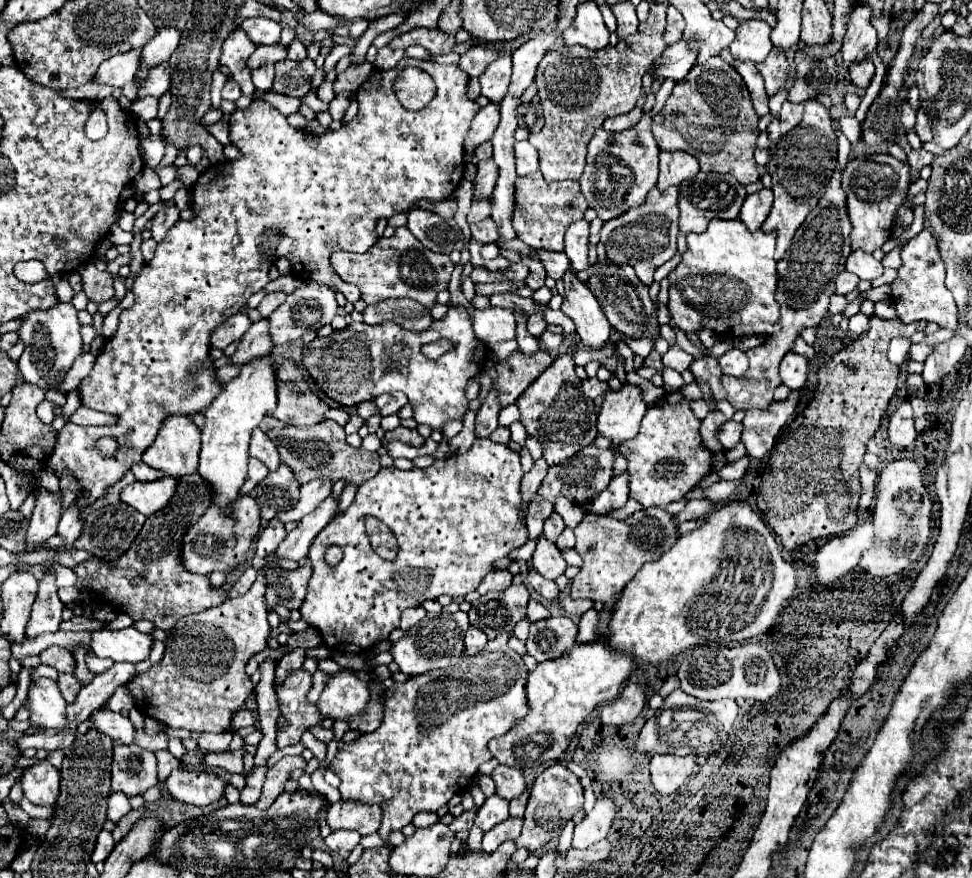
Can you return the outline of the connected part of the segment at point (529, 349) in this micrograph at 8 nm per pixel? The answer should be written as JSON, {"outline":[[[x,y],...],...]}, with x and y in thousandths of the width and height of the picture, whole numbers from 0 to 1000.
{"outline":[[[529,354],[531,356],[531,368],[533,368],[533,377],[531,377],[531,388],[533,388],[533,395],[539,404],[551,404],[556,400],[556,391],[551,384],[547,384],[541,375],[541,361],[535,356],[535,354]]]}

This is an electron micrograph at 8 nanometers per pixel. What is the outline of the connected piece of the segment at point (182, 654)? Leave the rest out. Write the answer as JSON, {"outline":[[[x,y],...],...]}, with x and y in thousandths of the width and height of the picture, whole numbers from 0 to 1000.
{"outline":[[[337,566],[325,582],[315,587],[307,600],[294,609],[290,621],[282,628],[280,639],[274,639],[265,648],[265,659],[253,678],[243,682],[233,682],[228,689],[218,691],[202,700],[193,700],[175,716],[173,728],[169,730],[171,744],[165,755],[156,757],[150,767],[138,769],[132,778],[140,805],[144,812],[171,823],[173,828],[187,828],[193,833],[216,833],[230,835],[237,830],[239,814],[251,803],[259,792],[259,776],[251,769],[251,757],[255,751],[272,741],[278,710],[276,710],[276,689],[274,689],[274,669],[276,669],[276,648],[288,650],[290,637],[309,639],[317,634],[317,625],[323,612],[337,598],[346,584],[348,568]]]}

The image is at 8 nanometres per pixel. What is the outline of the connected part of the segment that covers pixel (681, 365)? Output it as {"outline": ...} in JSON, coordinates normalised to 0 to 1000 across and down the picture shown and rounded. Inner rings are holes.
{"outline":[[[691,393],[685,404],[681,404],[683,418],[695,420],[698,425],[702,425],[704,420],[708,420],[708,418],[710,418],[710,411],[712,411],[712,404],[706,402],[706,400],[702,400],[702,397],[695,395],[695,393]]]}

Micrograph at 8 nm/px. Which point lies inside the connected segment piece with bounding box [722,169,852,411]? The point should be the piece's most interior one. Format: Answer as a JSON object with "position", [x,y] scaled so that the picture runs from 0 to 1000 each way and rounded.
{"position":[842,287]}

